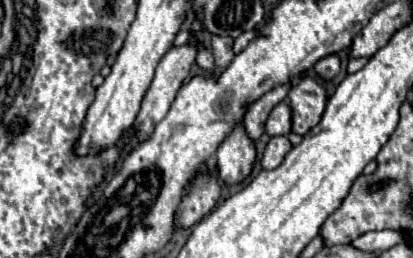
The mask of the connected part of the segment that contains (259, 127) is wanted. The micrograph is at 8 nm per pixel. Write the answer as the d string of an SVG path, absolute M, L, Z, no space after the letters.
M290 84L276 86L274 90L270 90L268 94L264 94L258 102L254 102L254 104L248 108L248 112L246 112L246 116L244 116L244 130L246 130L246 134L248 134L248 138L250 138L252 142L258 142L258 138L264 134L264 122L266 122L266 118L268 118L268 112L270 112L278 102L282 102L282 100L286 98L288 88L290 88Z

